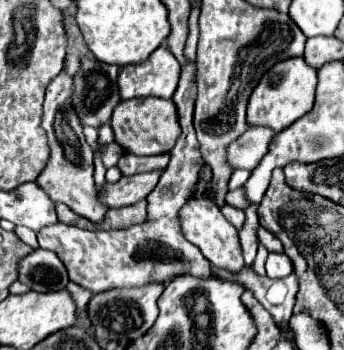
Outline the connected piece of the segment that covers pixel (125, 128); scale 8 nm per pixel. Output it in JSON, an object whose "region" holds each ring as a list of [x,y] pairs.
{"region":[[[145,97],[145,99],[127,99],[121,101],[111,119],[115,131],[115,141],[133,155],[161,155],[169,153],[181,135],[181,125],[177,119],[177,107],[171,99]]]}

